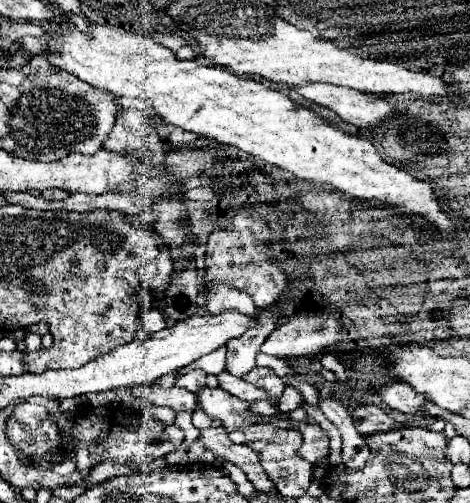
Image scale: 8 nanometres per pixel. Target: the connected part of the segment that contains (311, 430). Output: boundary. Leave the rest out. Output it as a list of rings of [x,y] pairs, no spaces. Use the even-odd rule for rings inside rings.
[[[274,416],[274,426],[284,428],[284,430],[296,430],[302,434],[302,446],[298,448],[298,456],[304,458],[306,462],[318,462],[326,458],[328,454],[328,434],[318,426],[310,422],[288,422],[278,416]]]

